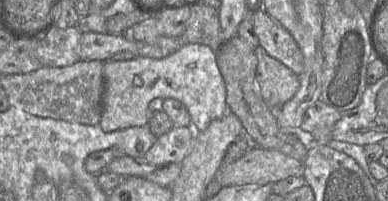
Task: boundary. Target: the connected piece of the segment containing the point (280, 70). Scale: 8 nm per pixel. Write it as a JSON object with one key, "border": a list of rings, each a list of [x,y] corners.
{"border":[[[260,45],[255,47],[257,57],[256,83],[264,103],[273,110],[289,101],[300,87],[299,76],[279,60],[271,57]]]}

